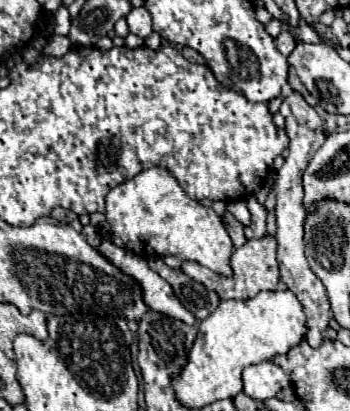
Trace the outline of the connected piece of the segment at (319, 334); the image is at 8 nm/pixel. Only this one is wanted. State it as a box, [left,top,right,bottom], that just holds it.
[276,92,332,348]

